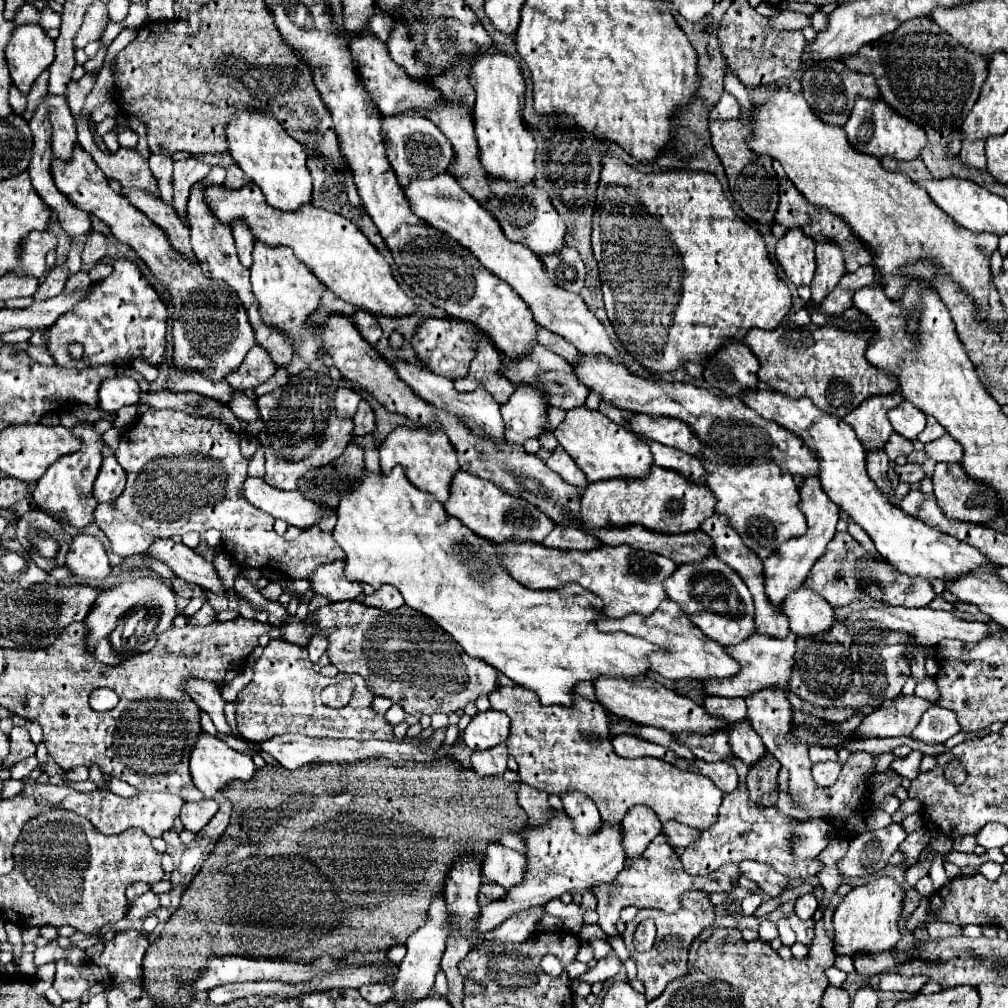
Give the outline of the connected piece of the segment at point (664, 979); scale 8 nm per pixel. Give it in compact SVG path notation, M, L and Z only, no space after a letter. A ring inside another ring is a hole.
M690 891L690 893L686 893L686 897L682 897L682 907L676 913L668 915L668 913L658 913L658 909L640 909L636 919L626 925L626 931L622 933L622 941L626 943L632 959L636 961L638 979L646 987L646 993L644 993L646 999L658 997L670 981L674 981L678 977L684 977L688 973L690 945L704 929L708 929L714 923L714 919L716 919L716 909L710 903L708 895L700 893L700 891ZM644 919L654 919L654 923L658 927L658 935L656 935L656 943L654 943L652 953L636 953L634 947L632 947L632 933L636 931L636 925Z

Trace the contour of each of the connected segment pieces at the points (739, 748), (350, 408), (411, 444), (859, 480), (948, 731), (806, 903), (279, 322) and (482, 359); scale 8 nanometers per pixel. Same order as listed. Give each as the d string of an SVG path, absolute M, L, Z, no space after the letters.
M748 719L734 723L726 733L728 733L732 753L736 757L740 757L748 767L754 765L766 753L762 739L758 737L758 733L754 731L754 727L750 725Z
M340 387L336 391L336 413L338 417L354 417L356 407L360 403L360 393L348 387Z
M398 427L378 447L382 473L390 473L394 465L402 465L406 477L414 487L434 495L440 503L448 499L448 487L454 473L460 469L454 453L454 445L442 431L430 431L426 427Z
M744 389L740 397L750 409L758 411L764 419L780 423L782 427L804 439L804 443L816 451L816 457L820 461L822 491L830 497L830 501L834 501L840 507L842 513L854 519L854 523L870 535L878 553L898 571L910 577L946 581L962 573L968 573L984 563L990 563L978 549L946 533L940 533L938 529L908 515L898 505L890 503L866 473L864 445L858 441L852 425L846 425L846 421L842 421L840 417L824 413L808 397L794 399L778 391L762 389Z
M930 707L922 715L920 723L916 725L916 729L912 731L910 737L916 741L934 745L934 743L944 743L958 731L960 731L960 725L952 711L948 711L944 707Z
M814 893L800 895L800 897L796 899L794 911L796 911L796 915L798 915L800 919L810 919L810 917L816 913L816 909L818 909L818 901L816 901Z
M254 239L254 263L250 267L252 273L252 293L256 295L260 303L260 311L264 313L262 319L266 325L276 325L286 333L286 337L292 341L294 351L302 355L306 363L310 363L316 353L318 345L314 339L314 333L306 329L308 315L318 307L322 283L314 277L314 273L302 265L290 247L270 247L262 245L258 239Z
M476 329L476 337L478 337L476 357L472 359L466 377L458 377L454 387L458 391L474 391L482 383L486 391L492 393L492 397L502 405L508 401L516 387L500 373L502 369L500 353L490 343L490 337L486 337L486 333L480 333L480 329Z

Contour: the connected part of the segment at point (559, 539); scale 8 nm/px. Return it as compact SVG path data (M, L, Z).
M556 527L546 539L544 545L560 547L560 549L592 549L600 547L600 539L586 535L580 529L570 529L570 527Z

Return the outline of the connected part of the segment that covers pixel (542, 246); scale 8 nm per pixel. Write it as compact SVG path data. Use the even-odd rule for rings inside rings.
M490 177L492 183L492 191L494 191L494 199L490 201L490 209L496 217L496 221L500 223L504 235L514 241L514 243L522 243L528 249L532 249L538 257L542 255L550 255L556 253L558 249L562 249L566 245L564 241L564 221L560 219L560 215L556 213L556 209L550 203L550 197L536 189L534 185L530 187L516 187L516 185L508 185L504 181L496 181L494 177Z

